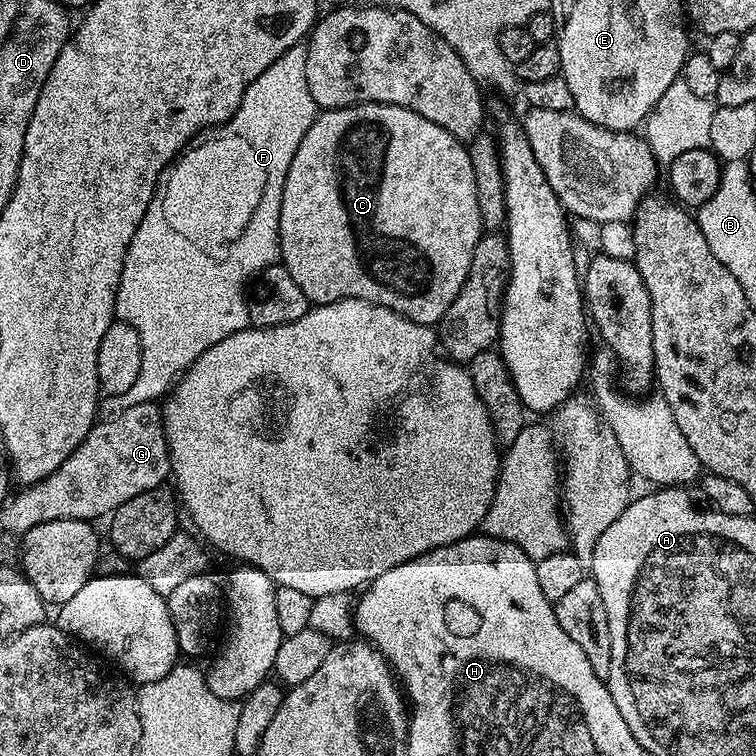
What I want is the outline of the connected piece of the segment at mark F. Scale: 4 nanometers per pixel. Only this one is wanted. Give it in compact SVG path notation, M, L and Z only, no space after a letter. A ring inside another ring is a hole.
M303 43L290 46L286 54L282 54L250 86L246 86L246 94L242 94L242 102L238 110L224 124L218 124L214 128L207 129L200 133L171 164L165 168L160 175L160 180L156 184L156 193L152 196L150 206L138 226L134 230L134 238L126 250L126 258L122 266L122 278L118 282L116 291L116 314L115 319L124 320L134 330L138 330L138 342L142 342L142 367L138 369L138 379L126 390L128 396L124 394L124 400L128 404L138 406L142 402L156 402L169 395L170 389L177 379L184 375L187 368L210 346L218 346L222 338L230 338L230 334L238 334L244 328L249 327L248 306L249 297L244 297L244 287L248 284L251 276L259 277L265 268L277 263L280 259L280 231L278 222L280 221L280 207L282 206L282 190L286 182L286 170L290 170L290 162L294 158L294 150L298 150L298 142L310 130L310 126L316 121L318 109L314 98L310 98L310 86L306 86L306 54L307 47Z

